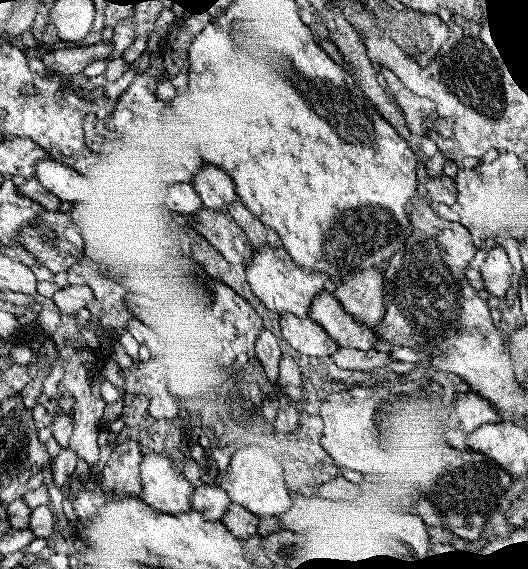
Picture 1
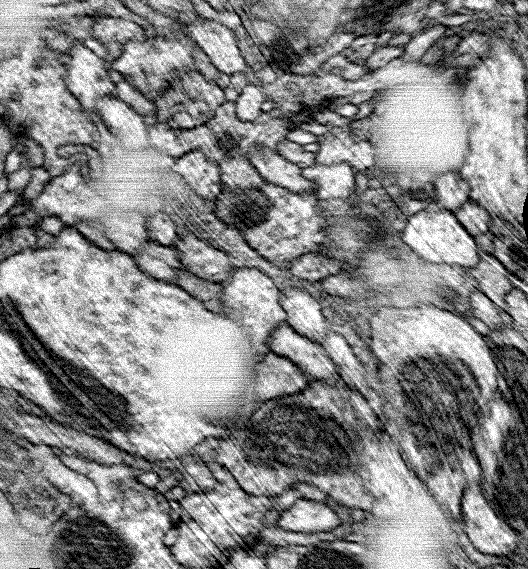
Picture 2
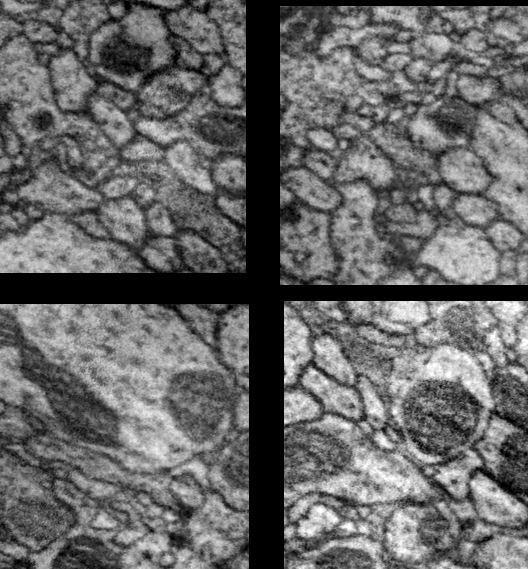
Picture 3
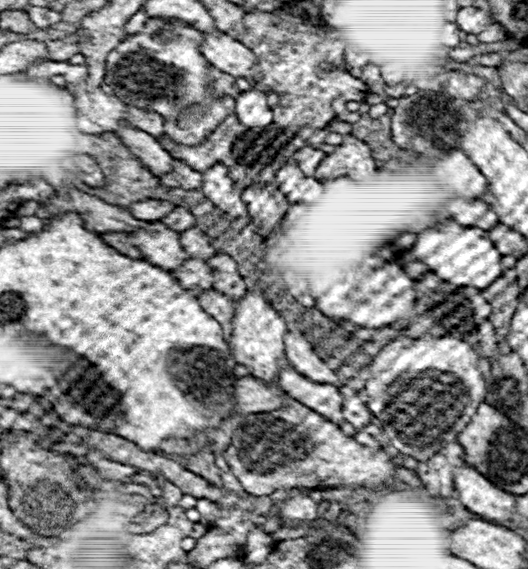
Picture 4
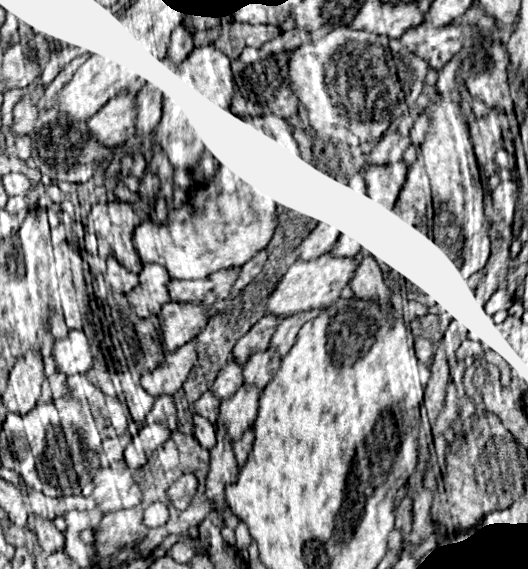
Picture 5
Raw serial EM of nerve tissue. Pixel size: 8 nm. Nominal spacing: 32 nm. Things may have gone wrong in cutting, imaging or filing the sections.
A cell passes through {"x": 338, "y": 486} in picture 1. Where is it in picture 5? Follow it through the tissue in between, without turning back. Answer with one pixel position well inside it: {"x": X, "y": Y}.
{"x": 283, "y": 42}

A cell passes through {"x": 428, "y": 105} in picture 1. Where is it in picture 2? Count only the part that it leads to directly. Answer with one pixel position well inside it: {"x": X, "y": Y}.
{"x": 103, "y": 476}

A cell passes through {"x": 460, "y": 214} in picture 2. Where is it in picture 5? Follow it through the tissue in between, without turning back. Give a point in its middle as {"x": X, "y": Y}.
{"x": 181, "y": 41}

